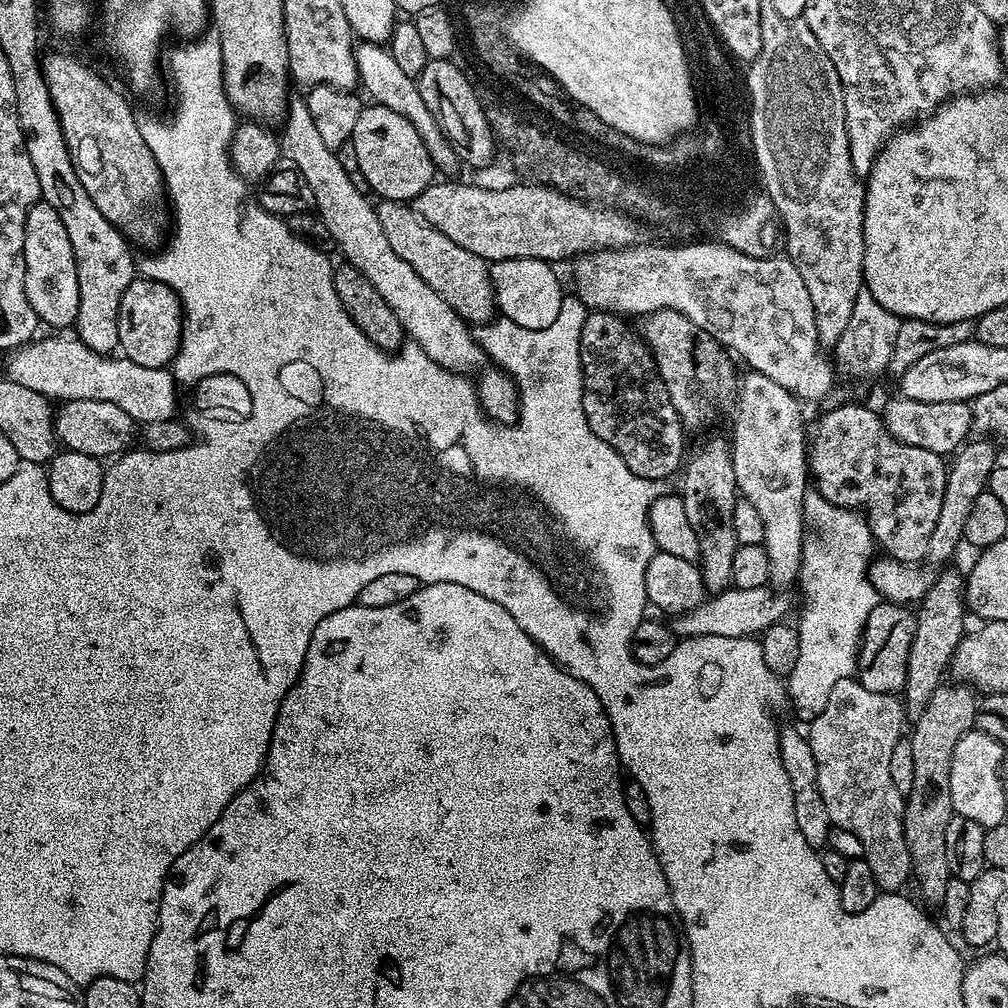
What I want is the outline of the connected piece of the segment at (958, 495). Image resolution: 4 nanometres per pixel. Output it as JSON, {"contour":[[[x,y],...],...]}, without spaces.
{"contour":[[[988,438],[969,439],[960,445],[951,457],[952,465],[947,468],[946,475],[942,480],[942,491],[940,493],[940,509],[938,510],[938,523],[934,525],[934,531],[930,533],[930,546],[926,557],[927,563],[944,566],[964,540],[966,530],[966,517],[970,514],[971,507],[974,506],[974,498],[982,494],[988,487],[988,479],[992,469],[997,467],[996,448],[991,439]]]}

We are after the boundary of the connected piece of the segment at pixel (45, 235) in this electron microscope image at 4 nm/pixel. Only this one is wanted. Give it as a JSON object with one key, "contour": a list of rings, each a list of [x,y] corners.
{"contour":[[[39,200],[28,208],[23,234],[23,260],[26,296],[37,319],[43,325],[54,327],[51,328],[54,330],[71,327],[76,321],[79,305],[77,267],[74,266],[66,226],[49,203]]]}

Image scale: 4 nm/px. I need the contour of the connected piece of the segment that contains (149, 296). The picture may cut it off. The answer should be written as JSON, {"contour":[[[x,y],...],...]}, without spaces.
{"contour":[[[137,278],[130,282],[130,286],[126,286],[126,294],[122,294],[122,302],[118,306],[118,342],[123,359],[138,362],[138,366],[168,368],[176,356],[176,351],[180,349],[180,335],[183,329],[184,313],[181,302],[168,284]]]}

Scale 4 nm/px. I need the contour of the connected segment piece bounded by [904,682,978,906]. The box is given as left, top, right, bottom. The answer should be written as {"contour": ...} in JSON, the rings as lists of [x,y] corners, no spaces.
{"contour":[[[944,682],[935,690],[930,702],[926,703],[926,708],[915,717],[916,725],[910,733],[914,752],[914,782],[913,789],[906,795],[904,802],[904,833],[912,859],[914,884],[920,887],[919,899],[925,905],[932,906],[940,905],[942,897],[946,895],[946,882],[950,879],[946,866],[946,826],[950,826],[950,818],[954,815],[950,802],[950,758],[954,758],[954,746],[958,746],[958,742],[967,732],[975,729],[978,707],[977,693],[967,683],[952,683],[956,684]]]}

